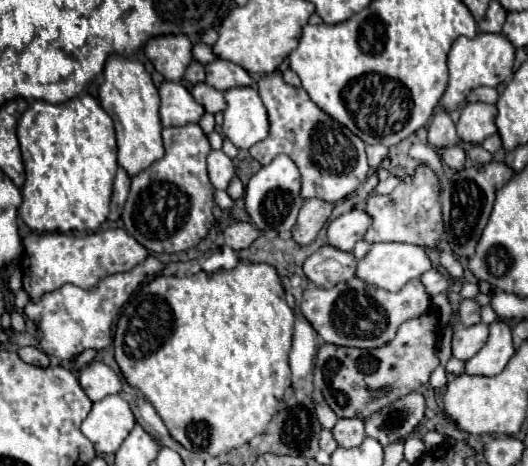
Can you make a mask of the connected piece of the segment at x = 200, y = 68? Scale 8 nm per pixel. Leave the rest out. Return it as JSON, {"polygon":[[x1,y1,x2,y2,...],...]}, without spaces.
{"polygon":[[192,61,186,69,186,75,184,75,186,81,190,83,200,83,206,79,206,71,204,71,204,65,200,61]]}

